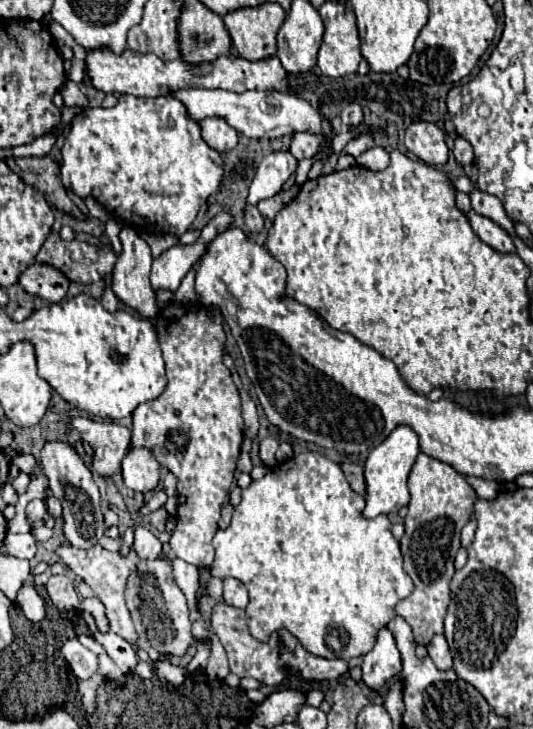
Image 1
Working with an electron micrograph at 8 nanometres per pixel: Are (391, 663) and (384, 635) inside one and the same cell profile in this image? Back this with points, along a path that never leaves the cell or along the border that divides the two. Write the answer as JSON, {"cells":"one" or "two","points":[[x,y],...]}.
{"cells":"one","points":[[385,649]]}

